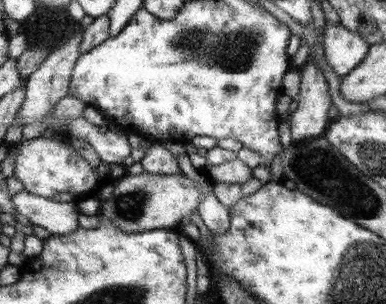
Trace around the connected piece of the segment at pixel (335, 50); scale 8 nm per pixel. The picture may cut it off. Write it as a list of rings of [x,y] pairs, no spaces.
[[[328,23],[320,38],[328,65],[340,77],[349,74],[366,56],[370,44],[356,32]]]

